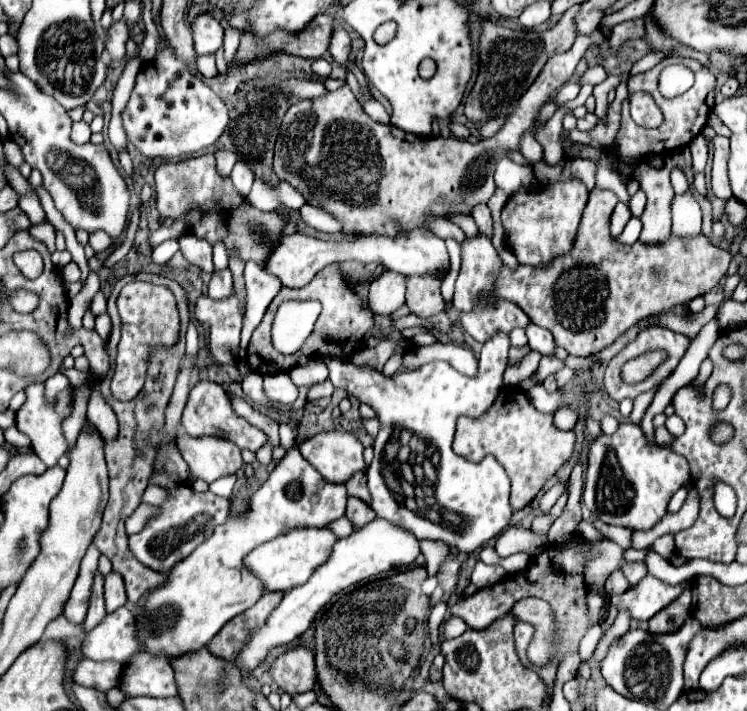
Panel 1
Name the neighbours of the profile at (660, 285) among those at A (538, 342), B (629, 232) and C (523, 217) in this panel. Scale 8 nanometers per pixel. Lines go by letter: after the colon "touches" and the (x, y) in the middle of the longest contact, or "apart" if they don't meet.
A: touches (546, 329)
B: touches (625, 244)
C: touches (572, 244)

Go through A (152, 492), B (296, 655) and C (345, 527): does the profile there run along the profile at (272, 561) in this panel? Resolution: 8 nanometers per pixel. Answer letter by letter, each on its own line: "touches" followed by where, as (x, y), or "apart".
A: apart
B: apart
C: touches (332, 532)

